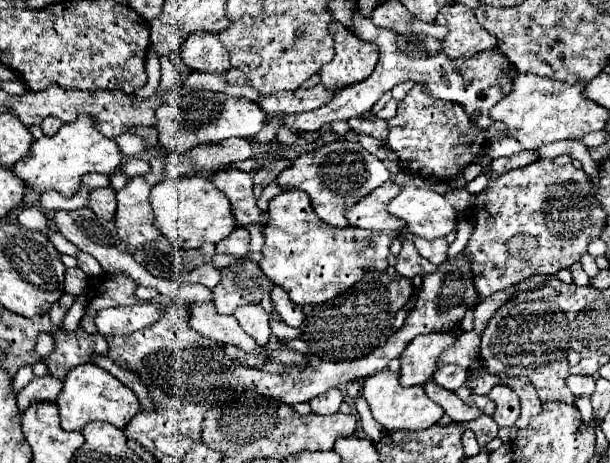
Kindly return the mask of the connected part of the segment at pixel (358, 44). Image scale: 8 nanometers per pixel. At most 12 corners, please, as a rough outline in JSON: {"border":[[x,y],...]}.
{"border":[[344,26],[334,30],[334,60],[320,68],[324,88],[366,80],[378,46]]}

